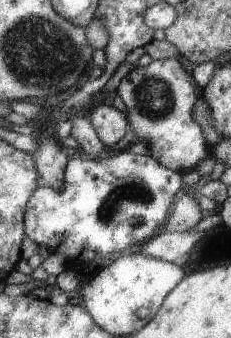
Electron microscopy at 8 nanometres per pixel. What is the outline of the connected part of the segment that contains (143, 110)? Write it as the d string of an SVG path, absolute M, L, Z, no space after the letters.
M177 57L154 60L147 66L137 65L123 77L118 91L127 107L129 125L136 133L136 138L139 141L146 141L150 145L151 155L156 157L162 165L166 165L168 169L180 171L181 174L196 170L196 167L204 161L211 164L215 160L215 146L210 145L204 139L202 127L194 119L194 105L199 98L196 93L196 85L198 83L195 82L194 74L190 75Z

